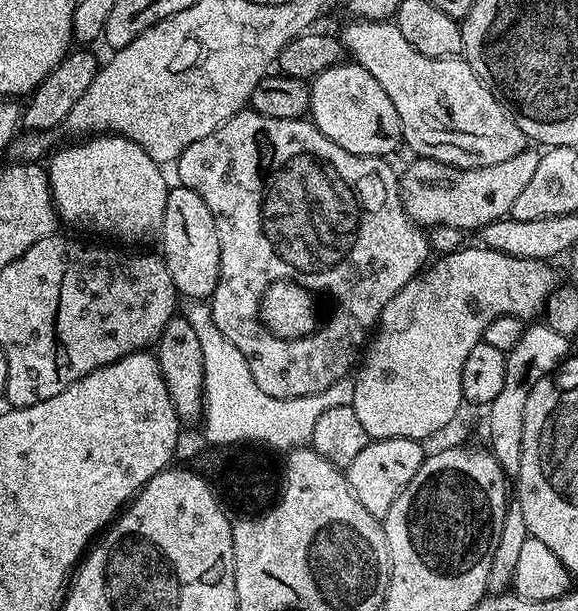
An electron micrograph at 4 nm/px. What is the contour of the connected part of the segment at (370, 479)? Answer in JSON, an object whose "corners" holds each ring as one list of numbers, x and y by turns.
{"corners":[[379,438,370,441,364,452,360,452,360,456,345,467,344,473,356,500,360,500,360,504,364,504,374,518,386,518,396,496,400,496,412,476,416,476,424,457,422,446,423,443,417,438]]}

